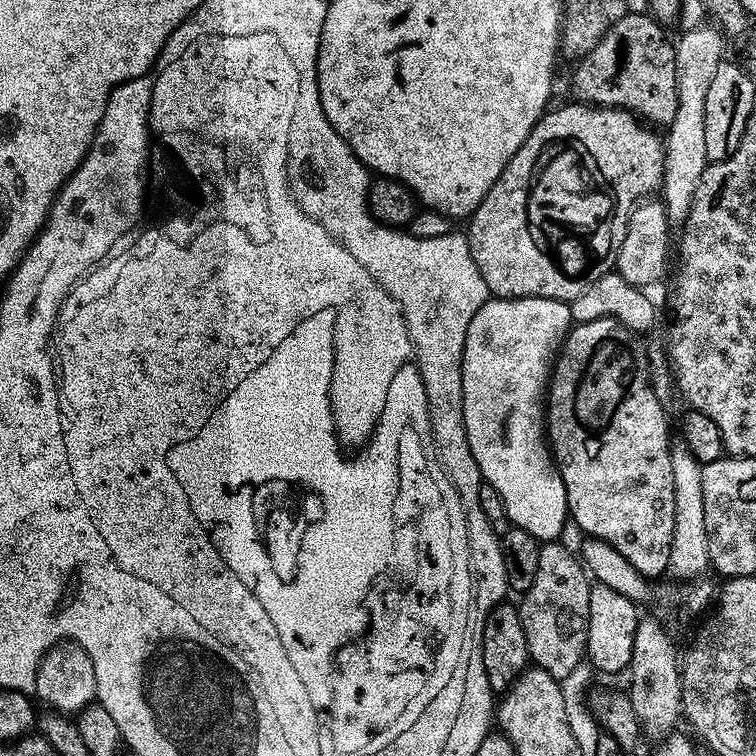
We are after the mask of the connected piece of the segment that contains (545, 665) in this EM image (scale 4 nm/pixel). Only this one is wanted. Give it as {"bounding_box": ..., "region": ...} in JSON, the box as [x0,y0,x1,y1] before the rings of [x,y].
{"bounding_box":[518,542,592,681],"region":[[[558,542],[541,543],[538,575],[534,586],[523,593],[524,601],[519,601],[518,607],[531,663],[546,670],[555,680],[564,681],[585,659],[592,587],[589,573],[573,553]]]}

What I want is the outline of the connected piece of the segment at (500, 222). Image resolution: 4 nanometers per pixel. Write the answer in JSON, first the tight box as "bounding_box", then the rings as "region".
{"bounding_box":[467,102,665,302],"region":[[[571,102],[565,108],[553,107],[545,111],[540,121],[534,126],[534,130],[522,142],[522,146],[510,158],[508,165],[502,170],[498,182],[490,186],[486,198],[472,211],[467,221],[468,245],[470,254],[474,258],[474,266],[478,266],[478,274],[482,274],[482,282],[486,282],[489,293],[501,300],[517,300],[518,298],[550,298],[551,300],[563,300],[571,302],[587,290],[591,284],[598,282],[616,267],[616,259],[622,250],[622,242],[626,238],[628,220],[632,217],[637,204],[645,198],[661,191],[664,182],[664,148],[665,141],[655,136],[651,127],[645,126],[637,117],[623,108],[602,108],[589,106],[579,102]]]}

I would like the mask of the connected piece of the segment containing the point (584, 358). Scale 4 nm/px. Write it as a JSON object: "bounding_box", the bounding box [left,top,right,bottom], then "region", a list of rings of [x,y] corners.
{"bounding_box":[546,318,674,577],"region":[[[598,318],[594,322],[576,324],[564,337],[563,345],[557,355],[552,369],[550,383],[546,389],[546,435],[550,441],[556,467],[560,469],[560,477],[566,486],[568,499],[568,515],[578,522],[585,537],[600,539],[612,544],[622,557],[630,562],[634,569],[644,577],[663,577],[668,571],[670,562],[670,542],[674,542],[674,470],[672,469],[672,448],[668,444],[668,416],[648,381],[648,352],[639,335],[631,332],[626,326],[610,318]]]}

